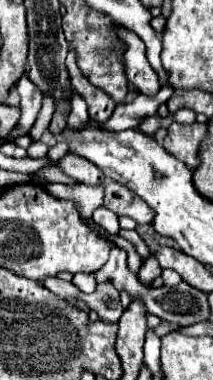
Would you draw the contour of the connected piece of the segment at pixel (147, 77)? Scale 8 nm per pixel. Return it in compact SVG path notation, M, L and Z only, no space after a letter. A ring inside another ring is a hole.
M117 30L117 34L121 36L121 40L125 40L127 44L127 52L125 52L125 70L127 70L127 78L131 84L135 84L141 94L147 96L155 96L161 88L159 84L159 76L157 72L151 68L151 64L147 62L145 56L145 44L141 42L141 38L131 32L131 30Z

